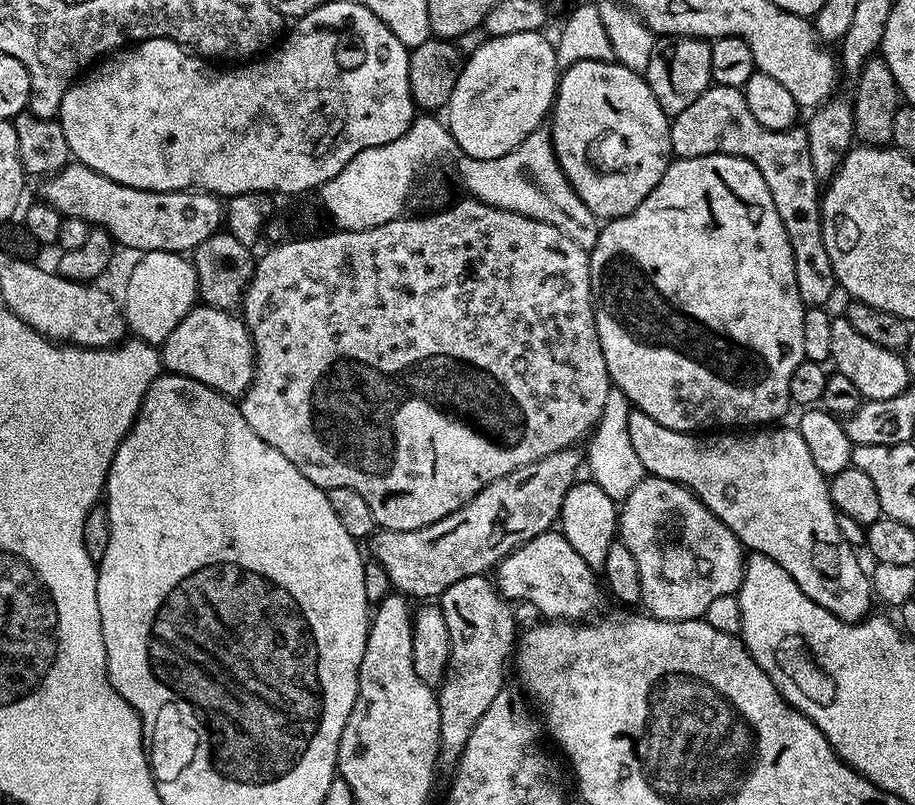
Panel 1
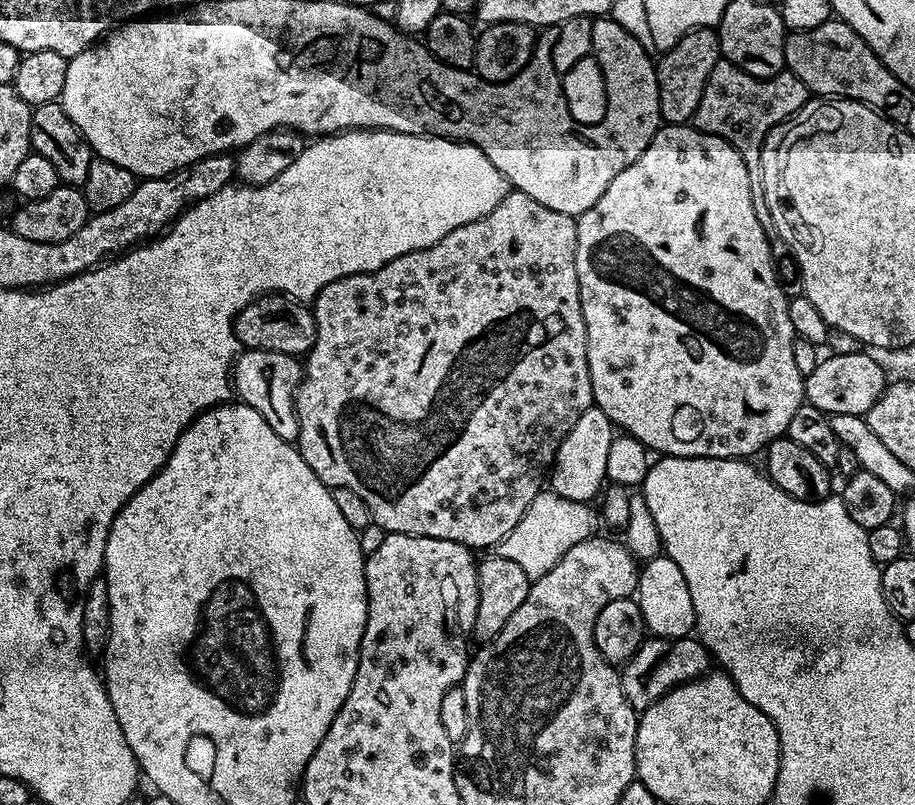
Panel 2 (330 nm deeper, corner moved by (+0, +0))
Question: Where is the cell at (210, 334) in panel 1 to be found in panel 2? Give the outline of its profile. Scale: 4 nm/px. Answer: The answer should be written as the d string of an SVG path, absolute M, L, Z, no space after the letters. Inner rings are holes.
M249 348L237 355L232 369L231 379L234 381L234 392L243 403L248 404L278 434L278 438L289 442L299 441L300 423L296 413L296 392L300 389L302 364L290 354L278 354L274 350L254 350Z

